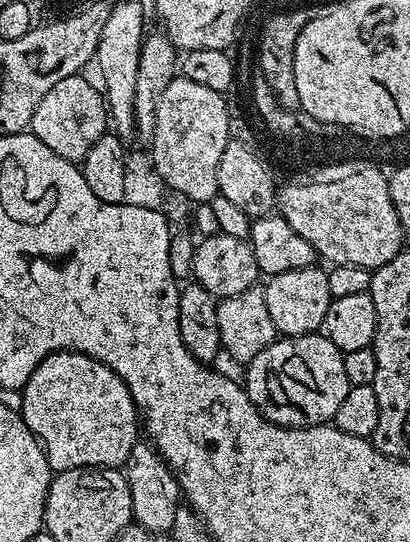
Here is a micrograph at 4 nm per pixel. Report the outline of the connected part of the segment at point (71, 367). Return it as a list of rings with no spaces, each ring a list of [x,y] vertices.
[[[58,350],[46,354],[41,358],[37,366],[30,371],[20,394],[21,406],[19,405],[19,413],[21,419],[25,421],[27,428],[35,435],[37,441],[40,442],[41,449],[45,452],[45,459],[49,462],[50,471],[70,470],[76,466],[111,466],[117,468],[124,463],[125,458],[129,455],[129,450],[135,441],[135,435],[133,435],[133,433],[139,430],[139,411],[137,407],[133,405],[133,397],[129,395],[129,390],[123,384],[123,380],[120,376],[118,376],[111,367],[105,366],[99,360],[95,360],[86,354],[76,354],[74,350]]]

